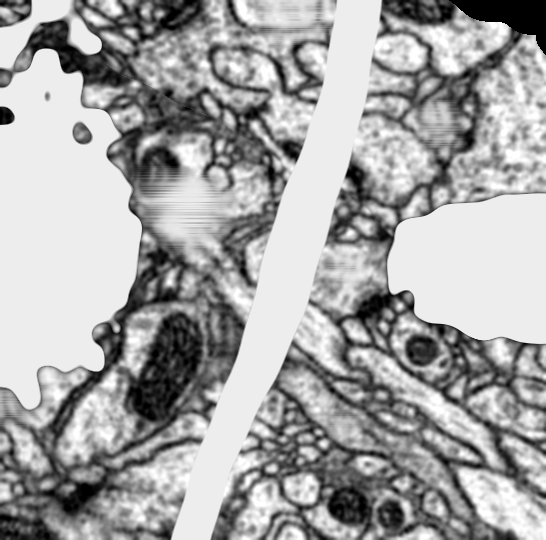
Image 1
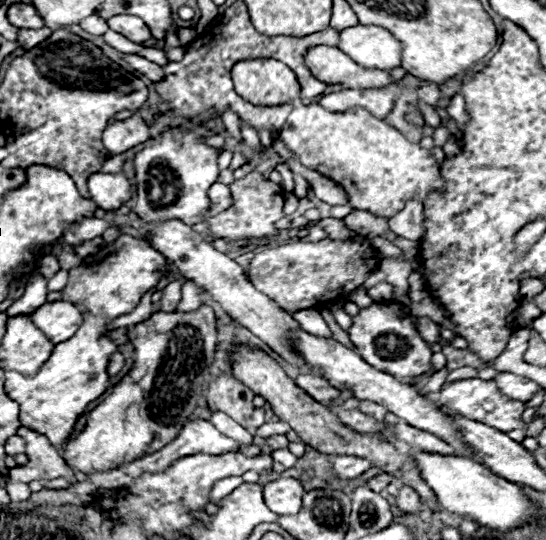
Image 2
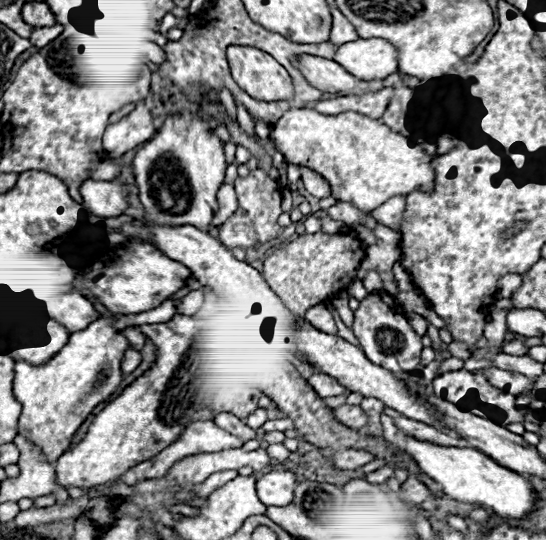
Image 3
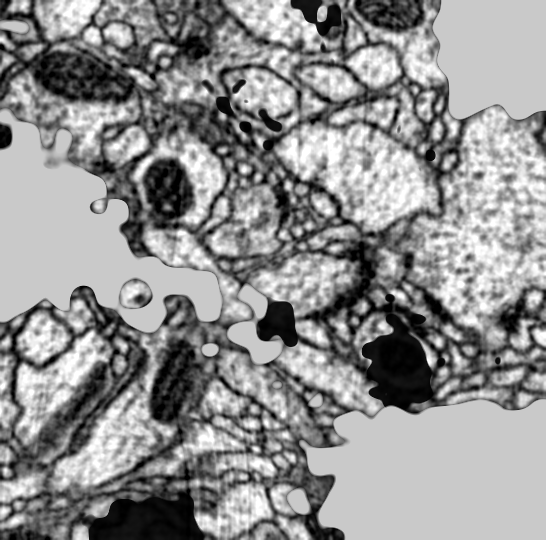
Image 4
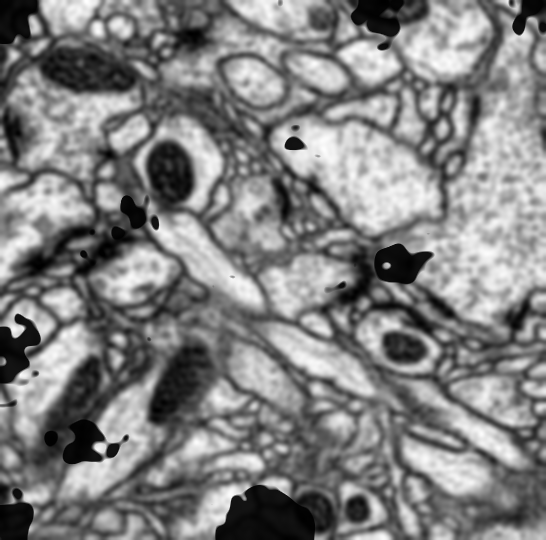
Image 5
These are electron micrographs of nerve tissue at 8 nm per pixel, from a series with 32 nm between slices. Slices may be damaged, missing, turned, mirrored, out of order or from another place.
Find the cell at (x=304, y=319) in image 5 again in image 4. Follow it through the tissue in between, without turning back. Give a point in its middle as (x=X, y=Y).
(x=312, y=330)

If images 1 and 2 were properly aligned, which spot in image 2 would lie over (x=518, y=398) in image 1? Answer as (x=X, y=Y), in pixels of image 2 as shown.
(x=497, y=390)

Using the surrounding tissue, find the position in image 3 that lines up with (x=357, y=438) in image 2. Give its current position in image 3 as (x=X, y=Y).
(x=355, y=432)

